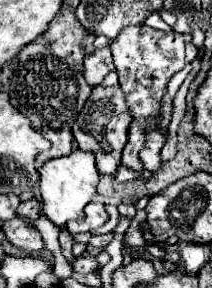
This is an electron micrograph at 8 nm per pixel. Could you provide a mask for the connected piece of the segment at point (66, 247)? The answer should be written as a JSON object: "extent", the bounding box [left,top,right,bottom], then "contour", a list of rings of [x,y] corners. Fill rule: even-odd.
{"extent":[58,228,74,260],"contour":[[[62,228],[62,232],[60,232],[60,236],[58,236],[58,240],[60,240],[60,246],[62,246],[62,254],[66,256],[66,260],[72,260],[72,244],[74,244],[74,236],[66,230],[66,228]]]}

